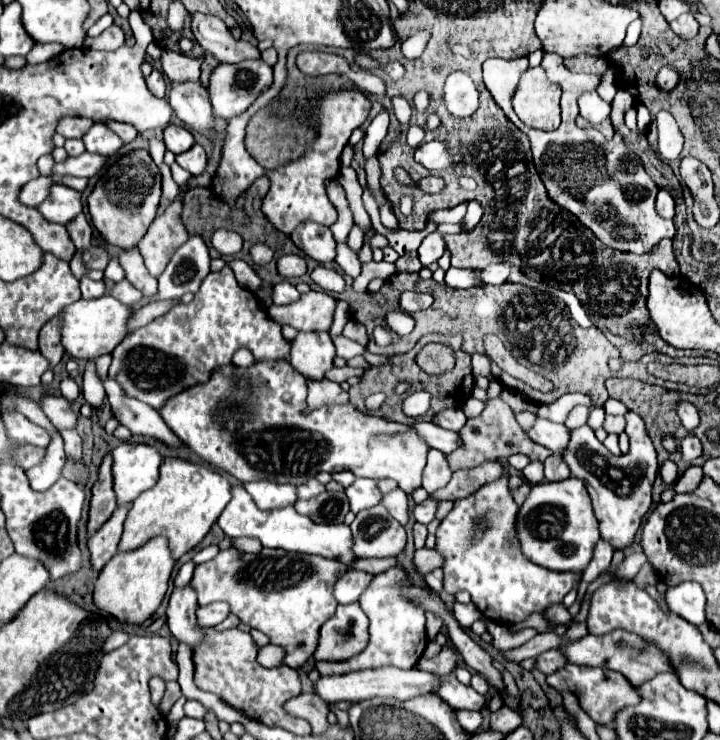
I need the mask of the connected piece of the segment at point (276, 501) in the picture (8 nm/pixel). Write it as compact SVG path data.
M258 480L258 482L248 482L244 484L246 492L252 496L254 504L258 508L282 508L284 504L294 504L296 502L296 488L288 484L276 484L268 480Z

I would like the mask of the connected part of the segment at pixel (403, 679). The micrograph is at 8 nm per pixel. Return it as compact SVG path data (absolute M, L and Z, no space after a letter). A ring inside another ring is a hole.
M376 668L376 670L358 670L358 672L348 672L348 674L340 674L340 676L322 676L316 684L314 690L316 694L328 702L340 702L340 700L348 700L348 702L360 702L360 700L370 700L376 696L382 698L396 698L396 700L408 700L414 696L420 696L424 692L432 692L432 688L436 688L436 676L432 676L430 672L422 672L418 668L412 670L400 670L400 668Z

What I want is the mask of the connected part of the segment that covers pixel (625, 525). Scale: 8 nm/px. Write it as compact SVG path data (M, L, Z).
M628 411L625 414L625 419L625 432L629 433L630 439L628 454L612 456L604 448L604 444L594 436L594 432L588 424L570 430L568 446L562 452L562 458L568 464L572 476L586 482L596 520L600 522L600 534L614 548L626 548L628 544L632 544L634 534L638 532L644 514L652 506L650 492L652 492L652 482L658 472L656 450L644 430L642 418L636 416L634 412Z

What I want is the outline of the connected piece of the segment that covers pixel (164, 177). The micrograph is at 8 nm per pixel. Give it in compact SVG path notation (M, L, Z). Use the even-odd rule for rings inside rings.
M165 163L161 164L160 173L162 182L162 196L164 196L164 198L168 198L168 200L172 202L172 200L178 196L180 188L178 188L178 184L172 180L172 176L170 176L170 167L166 166Z

